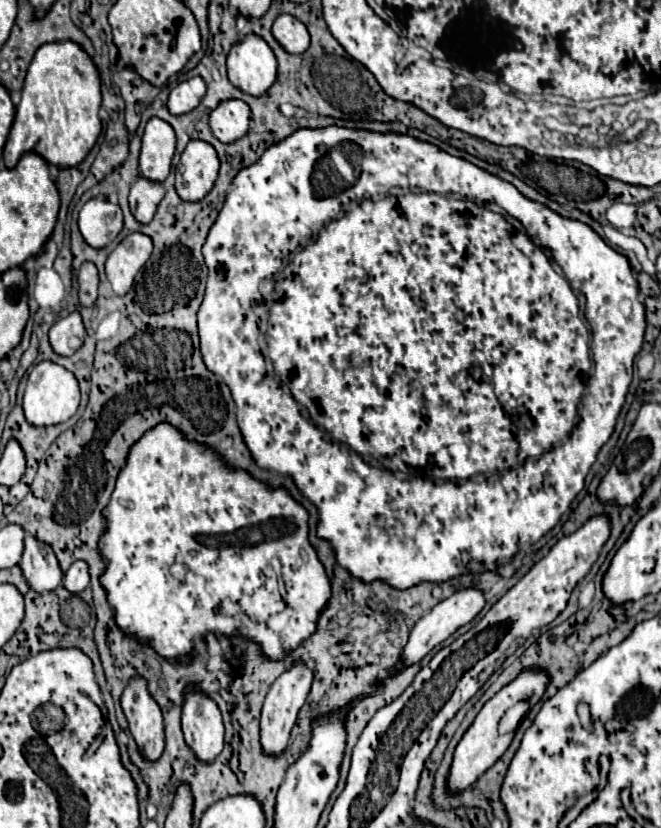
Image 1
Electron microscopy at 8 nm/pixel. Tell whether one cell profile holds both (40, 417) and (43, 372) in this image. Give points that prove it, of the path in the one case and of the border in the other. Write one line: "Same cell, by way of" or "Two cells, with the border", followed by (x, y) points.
Same cell, by way of (48, 395)

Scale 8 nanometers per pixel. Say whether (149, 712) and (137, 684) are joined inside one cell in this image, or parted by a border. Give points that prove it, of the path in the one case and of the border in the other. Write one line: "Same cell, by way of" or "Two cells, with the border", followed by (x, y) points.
Same cell, by way of (143, 698)

